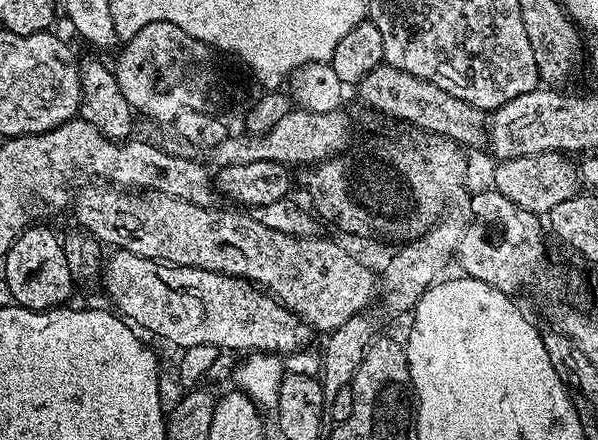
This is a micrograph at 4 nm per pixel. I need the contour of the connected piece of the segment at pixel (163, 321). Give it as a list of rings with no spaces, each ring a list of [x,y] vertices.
[[[115,249],[103,263],[103,282],[112,306],[126,320],[180,350],[209,344],[239,354],[291,354],[307,349],[314,337],[313,328],[301,316],[295,316],[267,291],[236,276],[164,264]]]

